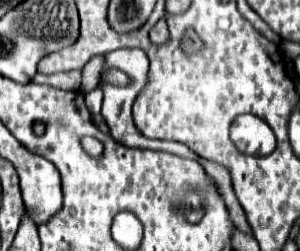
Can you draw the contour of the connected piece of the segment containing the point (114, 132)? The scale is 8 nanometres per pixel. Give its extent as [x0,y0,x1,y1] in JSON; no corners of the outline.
[100,70,200,160]

